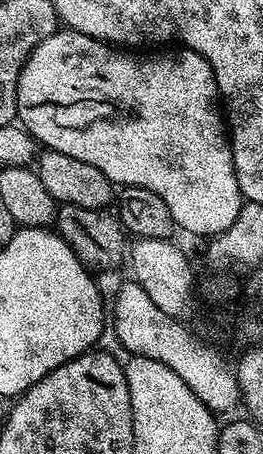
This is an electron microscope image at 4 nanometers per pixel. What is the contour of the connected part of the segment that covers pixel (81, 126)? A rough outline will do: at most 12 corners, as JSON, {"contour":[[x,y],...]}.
{"contour":[[59,29],[18,119],[220,234],[243,197],[214,70]]}

